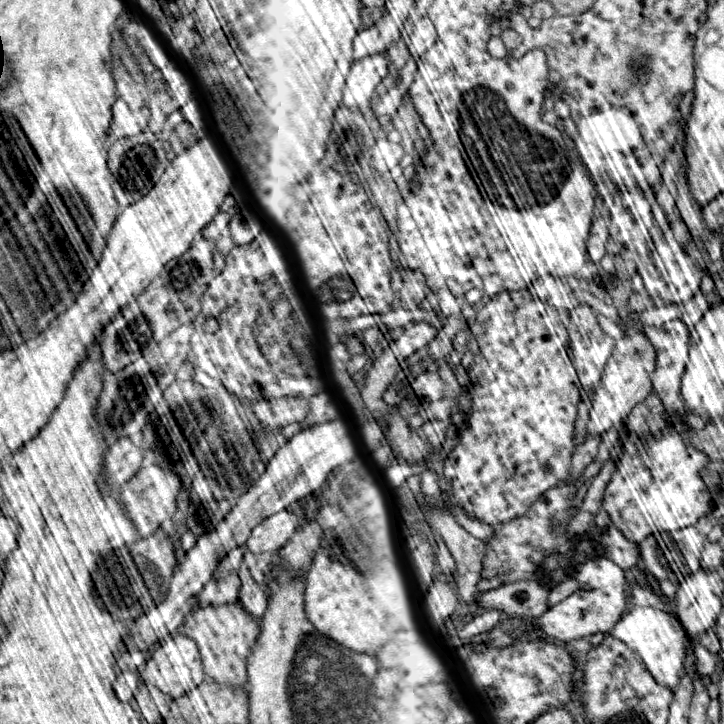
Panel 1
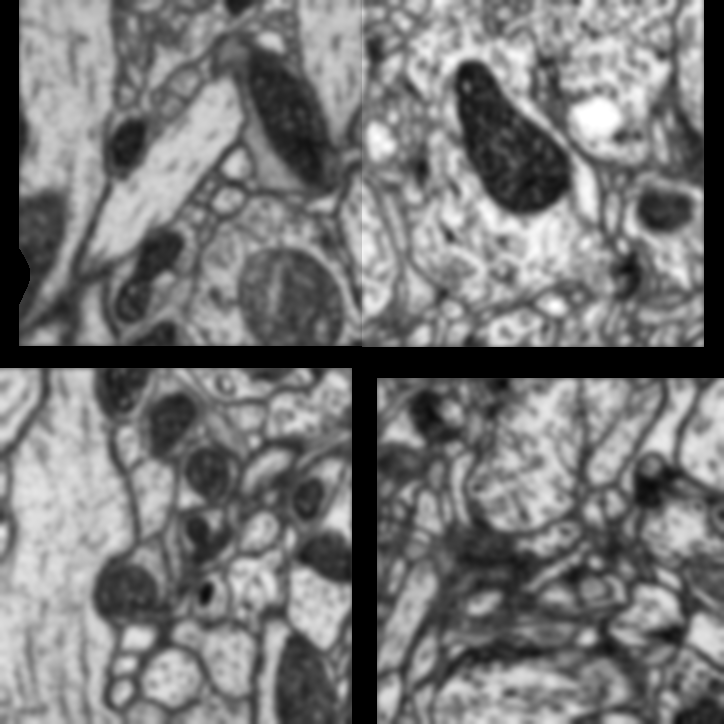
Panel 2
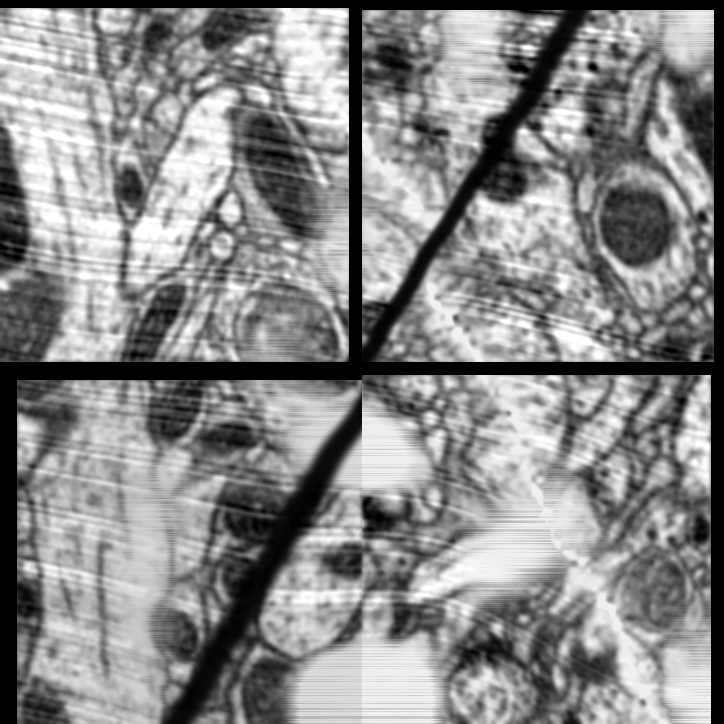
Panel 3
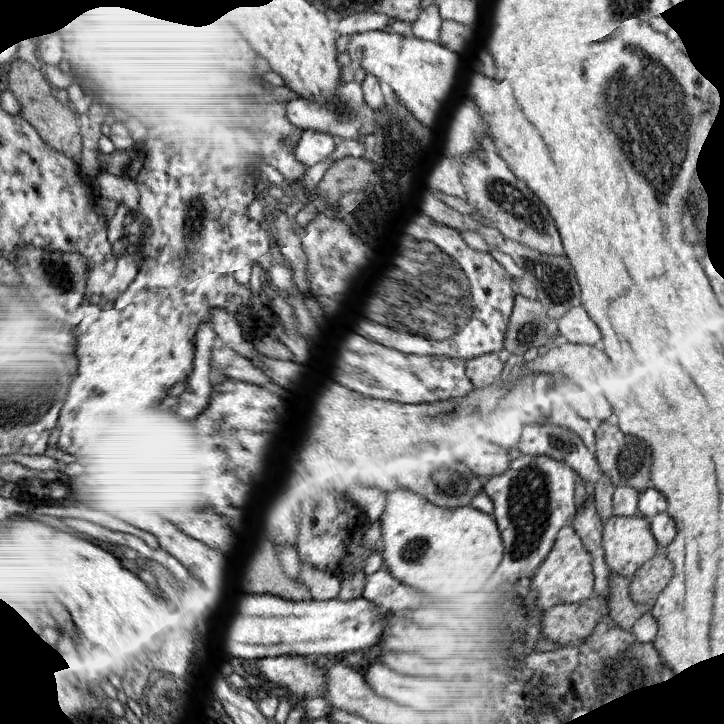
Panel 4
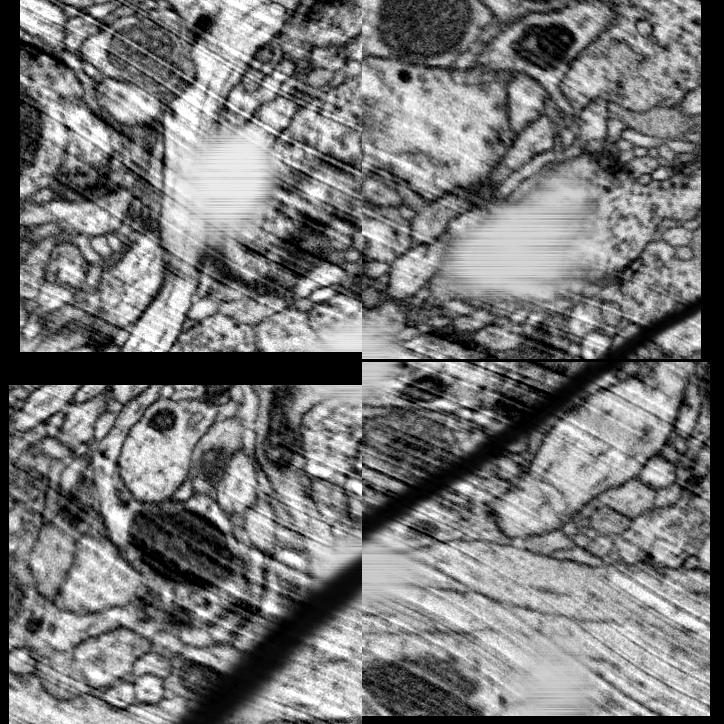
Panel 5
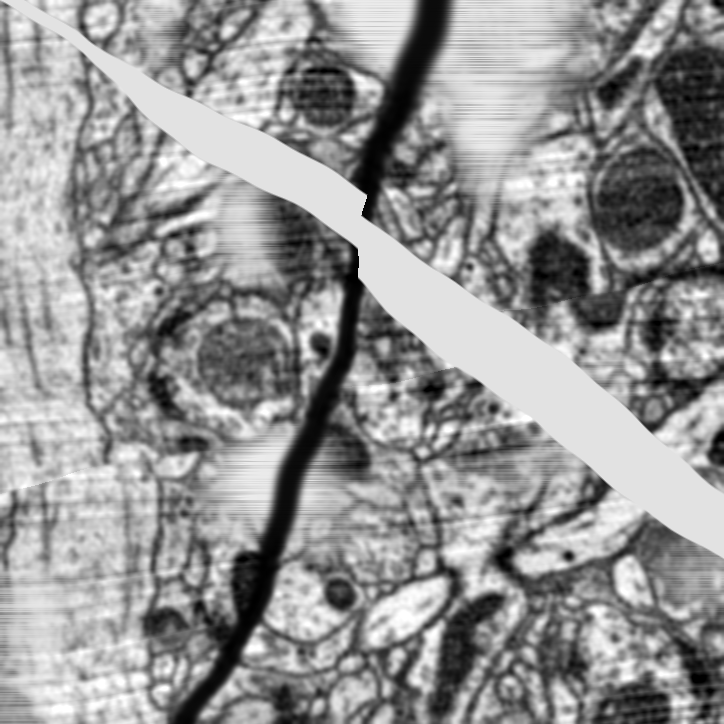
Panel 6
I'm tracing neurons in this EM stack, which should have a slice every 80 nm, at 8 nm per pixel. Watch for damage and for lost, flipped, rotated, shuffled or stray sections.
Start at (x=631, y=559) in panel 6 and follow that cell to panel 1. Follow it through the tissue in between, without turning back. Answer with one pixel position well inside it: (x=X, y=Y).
(x=657, y=638)

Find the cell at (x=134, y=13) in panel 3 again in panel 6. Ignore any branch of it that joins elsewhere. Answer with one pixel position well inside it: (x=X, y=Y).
(x=103, y=20)

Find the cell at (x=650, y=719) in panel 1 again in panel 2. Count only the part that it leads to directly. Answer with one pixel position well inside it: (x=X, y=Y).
(x=700, y=707)

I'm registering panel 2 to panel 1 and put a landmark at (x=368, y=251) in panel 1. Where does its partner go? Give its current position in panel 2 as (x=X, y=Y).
(x=376, y=252)

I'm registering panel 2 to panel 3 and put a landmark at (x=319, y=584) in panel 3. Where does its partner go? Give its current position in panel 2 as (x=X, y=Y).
(x=325, y=584)

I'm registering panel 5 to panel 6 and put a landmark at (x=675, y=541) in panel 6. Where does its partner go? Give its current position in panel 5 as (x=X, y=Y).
(x=168, y=50)

